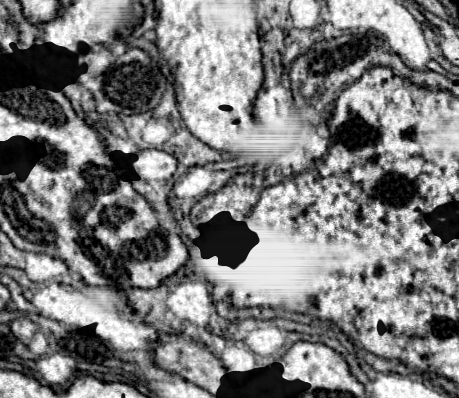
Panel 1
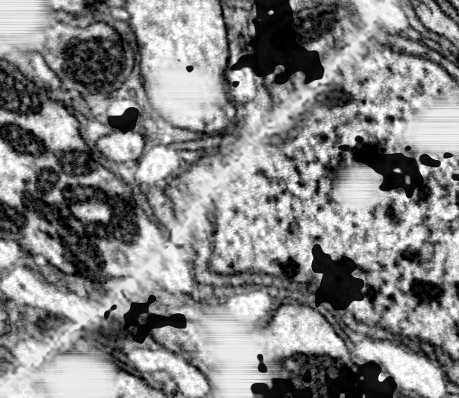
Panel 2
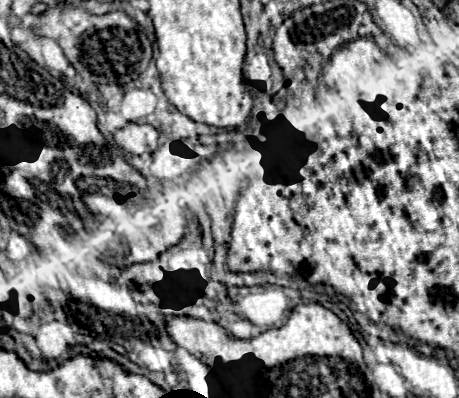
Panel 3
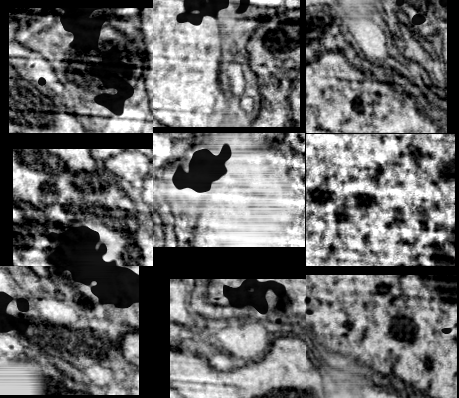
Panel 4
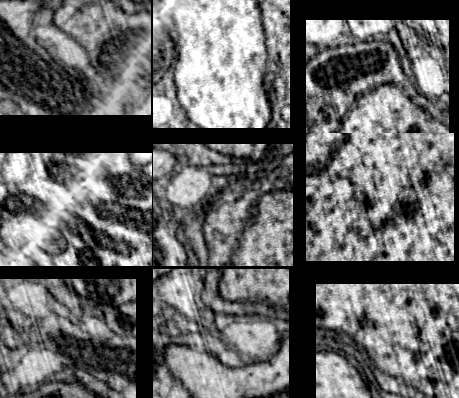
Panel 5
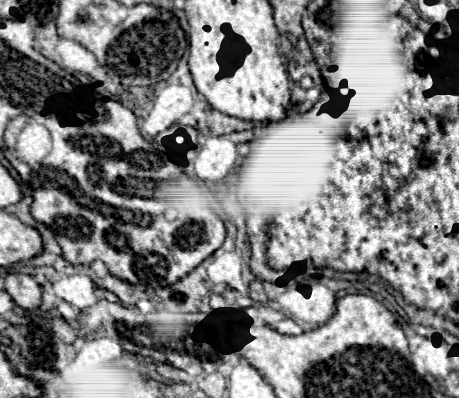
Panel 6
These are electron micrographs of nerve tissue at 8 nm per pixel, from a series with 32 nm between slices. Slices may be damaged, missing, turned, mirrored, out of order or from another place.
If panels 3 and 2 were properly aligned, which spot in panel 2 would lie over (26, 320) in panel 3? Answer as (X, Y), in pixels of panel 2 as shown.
(4, 339)

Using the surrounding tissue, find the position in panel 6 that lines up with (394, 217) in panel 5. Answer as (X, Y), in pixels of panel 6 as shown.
(416, 171)

